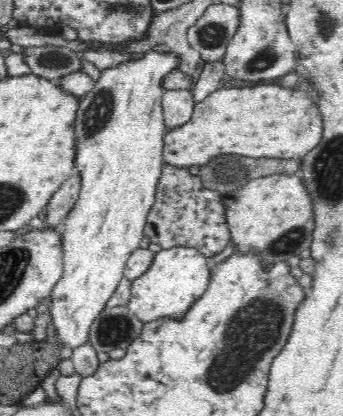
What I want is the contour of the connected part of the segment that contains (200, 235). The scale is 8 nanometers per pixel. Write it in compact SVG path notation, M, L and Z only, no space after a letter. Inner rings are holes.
M165 164L160 180L158 181L154 204L149 209L148 216L146 217L144 235L151 242L161 247L165 246L165 248L175 244L195 246L195 248L203 252L207 256L207 259L211 261L213 255L221 253L228 245L228 227L224 223L222 197L223 195L218 192L203 187L200 176L197 174L192 175L189 172L189 168L170 167L170 165Z

